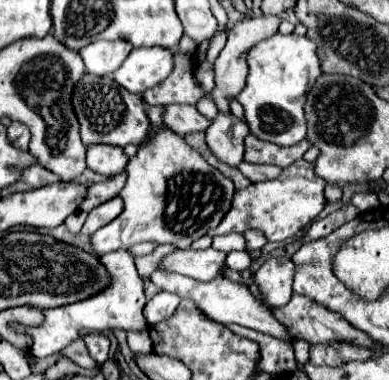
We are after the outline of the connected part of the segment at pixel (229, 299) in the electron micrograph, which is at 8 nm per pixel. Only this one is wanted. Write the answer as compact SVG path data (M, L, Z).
M155 270L151 274L151 282L161 290L169 290L169 292L179 294L181 298L193 300L197 308L201 308L205 314L209 314L217 322L223 322L223 324L235 322L235 324L241 324L245 328L251 328L251 330L263 332L267 336L273 336L277 340L285 342L285 344L293 344L293 340L291 340L291 336L287 332L287 326L283 326L273 316L273 312L259 298L255 298L249 292L249 288L243 286L241 282L233 282L229 278L215 278L211 282L197 282L193 278L187 278L187 276L181 276L181 274L171 274L171 272L161 272L161 270Z

